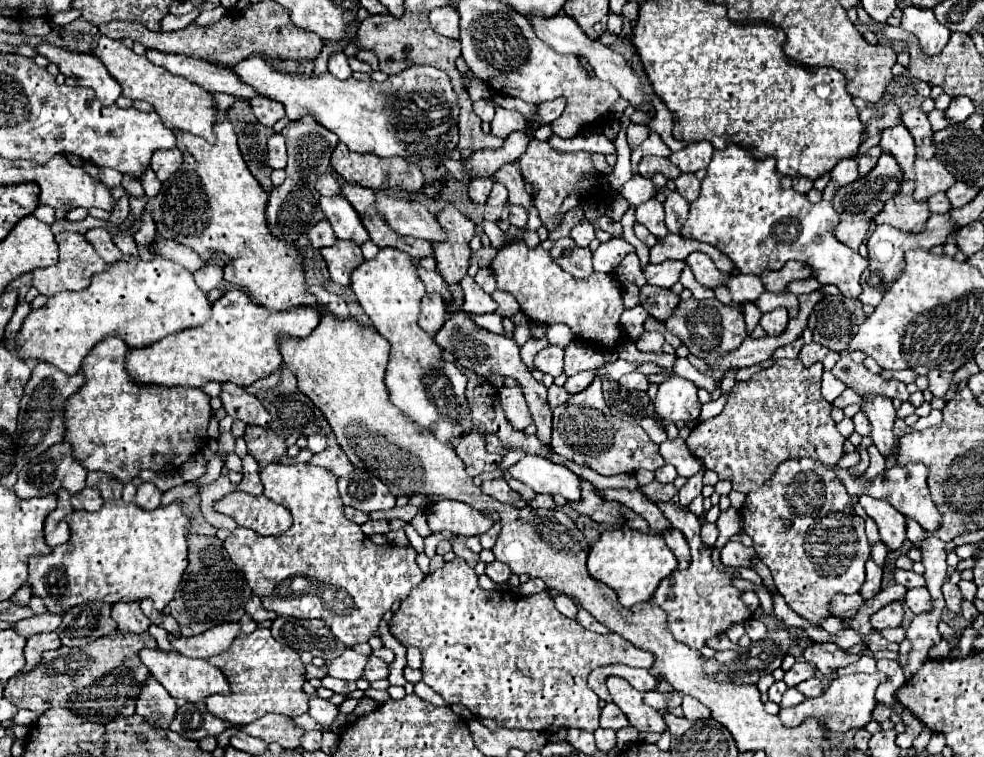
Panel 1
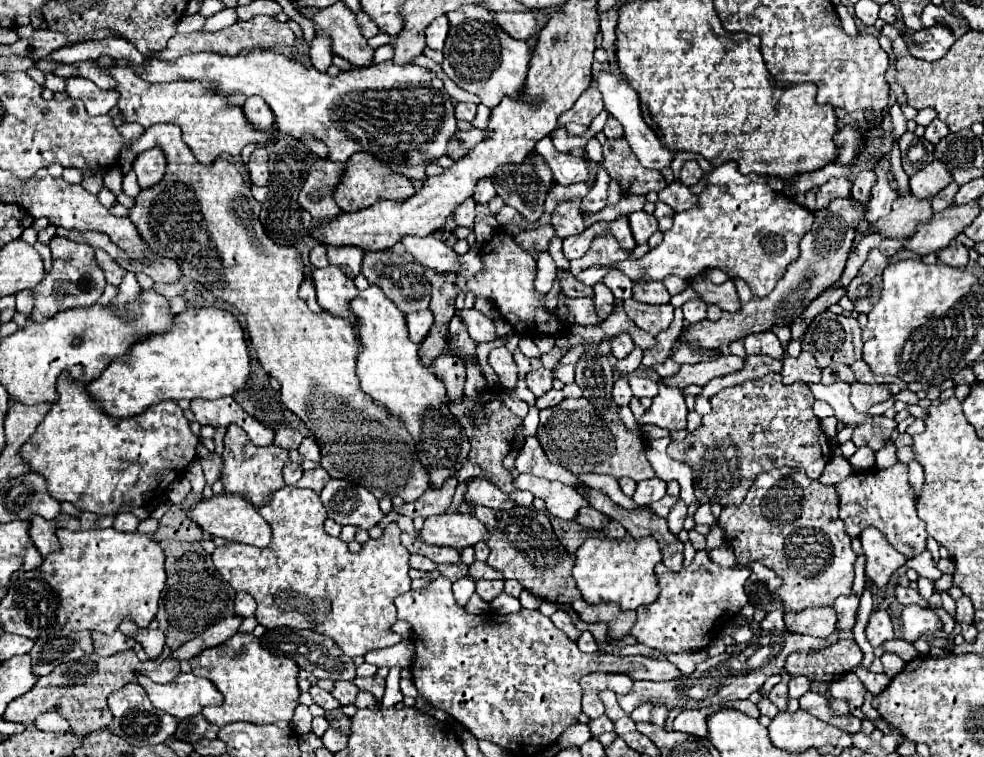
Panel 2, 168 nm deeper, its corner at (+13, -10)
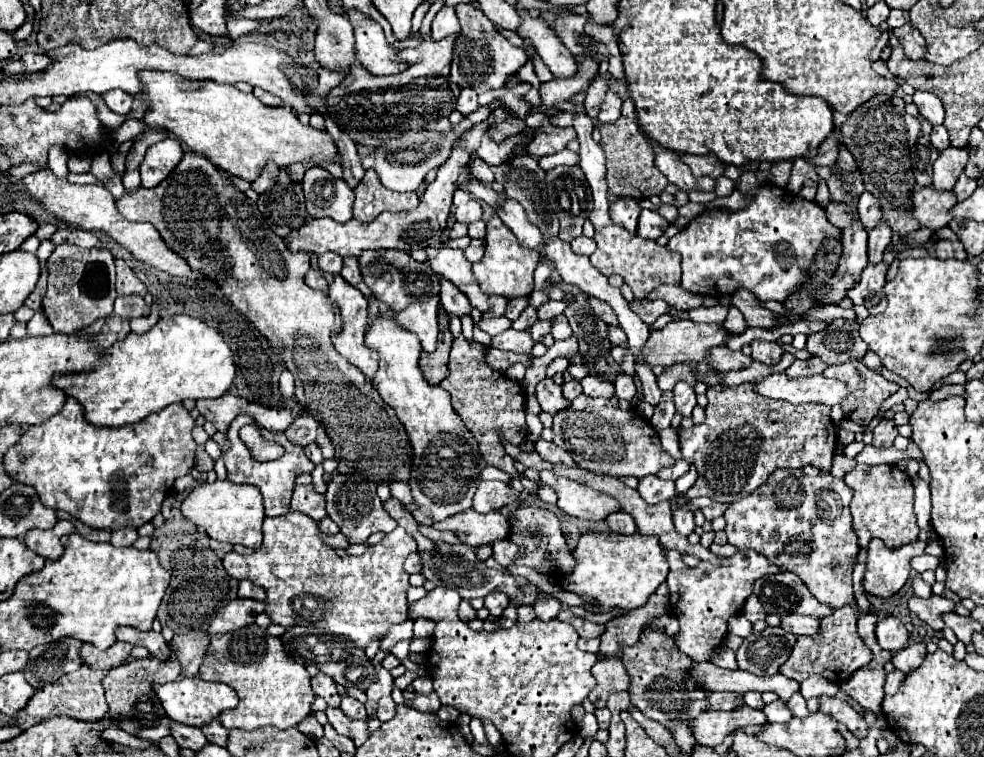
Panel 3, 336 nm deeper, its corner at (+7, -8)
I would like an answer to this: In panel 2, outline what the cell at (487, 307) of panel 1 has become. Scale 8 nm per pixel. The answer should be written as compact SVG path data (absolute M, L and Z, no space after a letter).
M462 309L458 315L464 319L470 337L476 339L478 343L500 339L500 337L496 335L496 331L494 331L492 321L490 321L488 317L484 317L482 313L478 313L476 309Z

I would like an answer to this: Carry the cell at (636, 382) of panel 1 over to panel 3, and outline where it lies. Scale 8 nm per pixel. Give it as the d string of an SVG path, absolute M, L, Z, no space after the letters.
M618 375L616 381L614 381L614 387L616 387L616 397L618 399L626 399L630 401L634 395L636 395L636 387L634 387L634 381L630 375Z

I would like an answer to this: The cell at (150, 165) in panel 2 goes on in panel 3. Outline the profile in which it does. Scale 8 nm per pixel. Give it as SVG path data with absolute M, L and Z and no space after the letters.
M174 137L162 139L148 147L144 161L140 163L142 187L156 187L182 159L182 143Z

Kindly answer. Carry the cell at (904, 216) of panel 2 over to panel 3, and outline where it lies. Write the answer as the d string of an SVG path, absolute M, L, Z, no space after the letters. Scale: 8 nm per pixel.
M930 187L918 189L912 197L912 217L932 231L946 227L950 223L948 211L958 203L952 191L936 191Z

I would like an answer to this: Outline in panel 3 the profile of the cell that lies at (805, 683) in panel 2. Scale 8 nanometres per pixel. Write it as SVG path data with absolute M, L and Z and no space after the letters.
M810 675L806 681L800 683L800 693L802 693L804 699L820 697L820 695L834 697L838 693L838 685L834 685L832 681L824 679L822 675Z

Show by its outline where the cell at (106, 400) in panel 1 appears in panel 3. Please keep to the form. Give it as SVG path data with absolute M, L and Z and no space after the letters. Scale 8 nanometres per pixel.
M68 397L60 413L46 419L42 425L34 425L24 431L20 441L6 451L4 465L14 481L36 487L42 503L52 509L64 509L72 517L96 529L138 529L160 513L162 499L172 489L174 481L194 467L196 443L192 439L192 429L194 419L182 403L172 403L138 423L122 427L96 427L86 421L80 401Z

